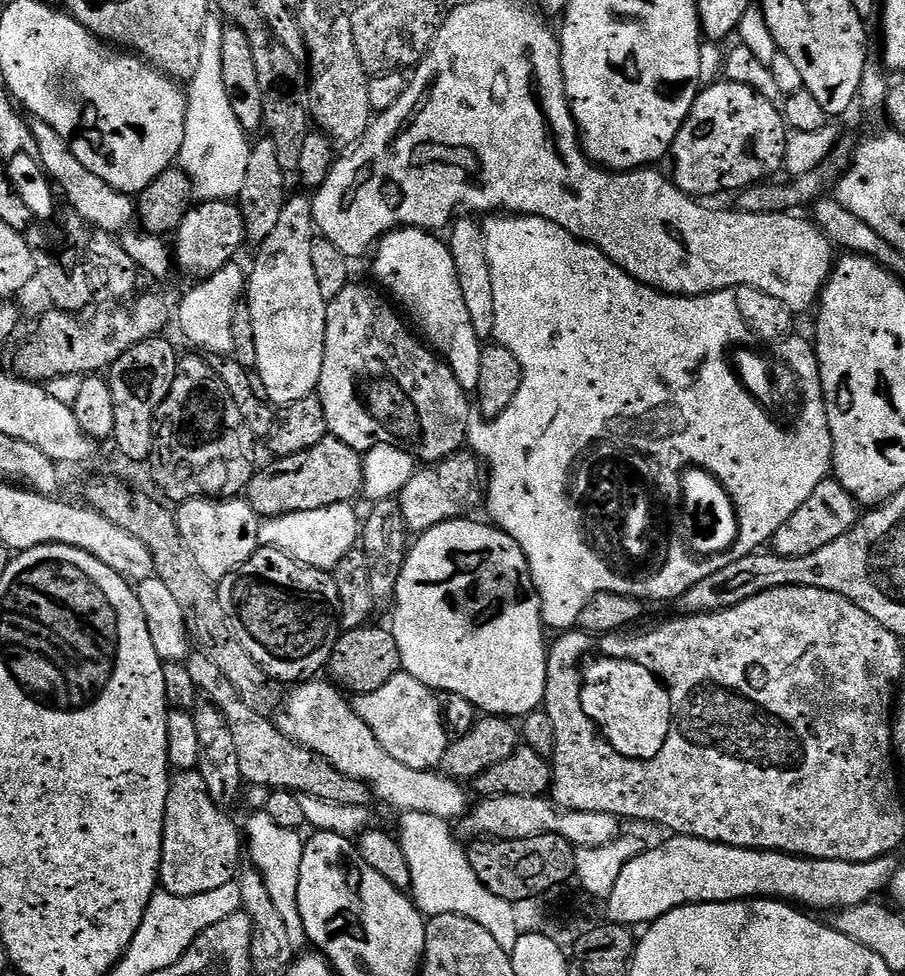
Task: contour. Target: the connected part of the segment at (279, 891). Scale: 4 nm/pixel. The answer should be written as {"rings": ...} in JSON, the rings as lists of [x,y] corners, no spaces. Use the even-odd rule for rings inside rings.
{"rings":[[[263,810],[256,813],[248,820],[246,828],[246,852],[252,855],[251,863],[257,872],[262,874],[266,890],[270,892],[270,899],[274,902],[282,922],[290,933],[290,942],[293,949],[300,950],[308,944],[308,936],[302,926],[302,914],[298,910],[298,874],[302,870],[302,854],[304,853],[304,840],[301,833],[295,828],[278,826],[270,814]]]}

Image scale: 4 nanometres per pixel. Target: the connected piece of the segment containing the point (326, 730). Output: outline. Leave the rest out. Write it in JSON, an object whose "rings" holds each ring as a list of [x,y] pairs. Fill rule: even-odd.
{"rings":[[[313,678],[297,683],[289,696],[287,693],[282,704],[284,712],[277,711],[274,716],[275,726],[282,735],[318,754],[342,774],[367,784],[377,801],[396,808],[397,813],[434,814],[434,818],[449,822],[467,813],[470,799],[464,789],[467,787],[461,781],[436,770],[419,772],[410,766],[402,766],[398,758],[390,758],[378,738],[374,738],[370,726],[358,718],[355,707],[347,700],[349,697],[335,683],[323,684],[322,681]]]}

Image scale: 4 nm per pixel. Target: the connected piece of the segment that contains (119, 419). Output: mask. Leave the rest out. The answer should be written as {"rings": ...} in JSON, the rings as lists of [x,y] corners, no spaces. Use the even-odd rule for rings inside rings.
{"rings":[[[153,338],[138,342],[122,358],[112,363],[106,381],[113,396],[114,428],[112,436],[124,456],[132,460],[147,461],[154,452],[154,421],[160,405],[170,394],[174,382],[178,351],[165,338]]]}

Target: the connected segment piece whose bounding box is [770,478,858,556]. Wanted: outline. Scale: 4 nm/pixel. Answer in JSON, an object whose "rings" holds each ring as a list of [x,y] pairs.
{"rings":[[[829,478],[815,487],[814,494],[778,526],[778,530],[770,537],[771,551],[780,556],[801,556],[802,554],[814,554],[814,550],[822,550],[834,538],[842,538],[856,524],[858,519],[858,505],[851,495],[844,498],[845,489],[834,478]]]}

